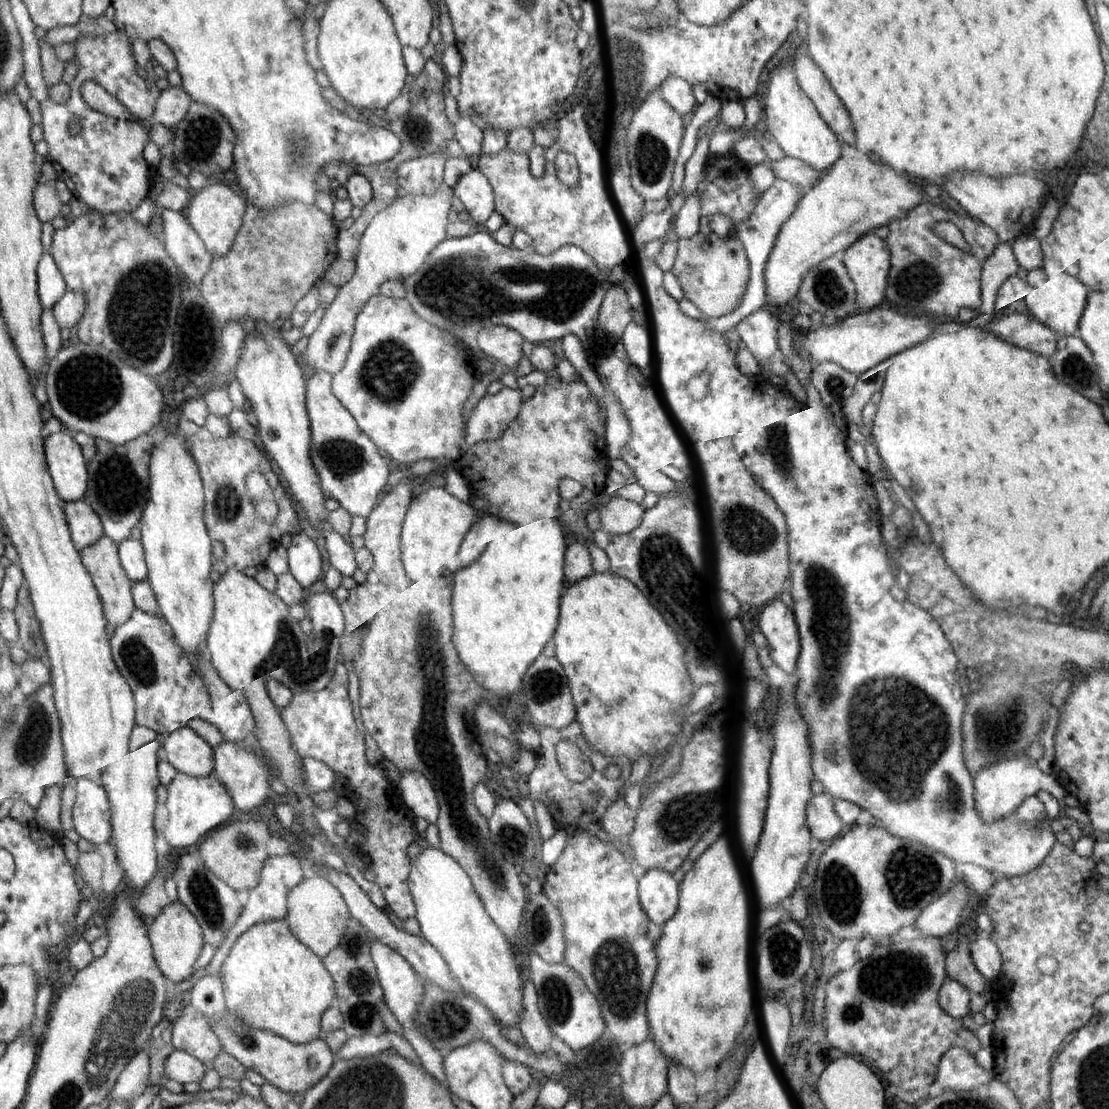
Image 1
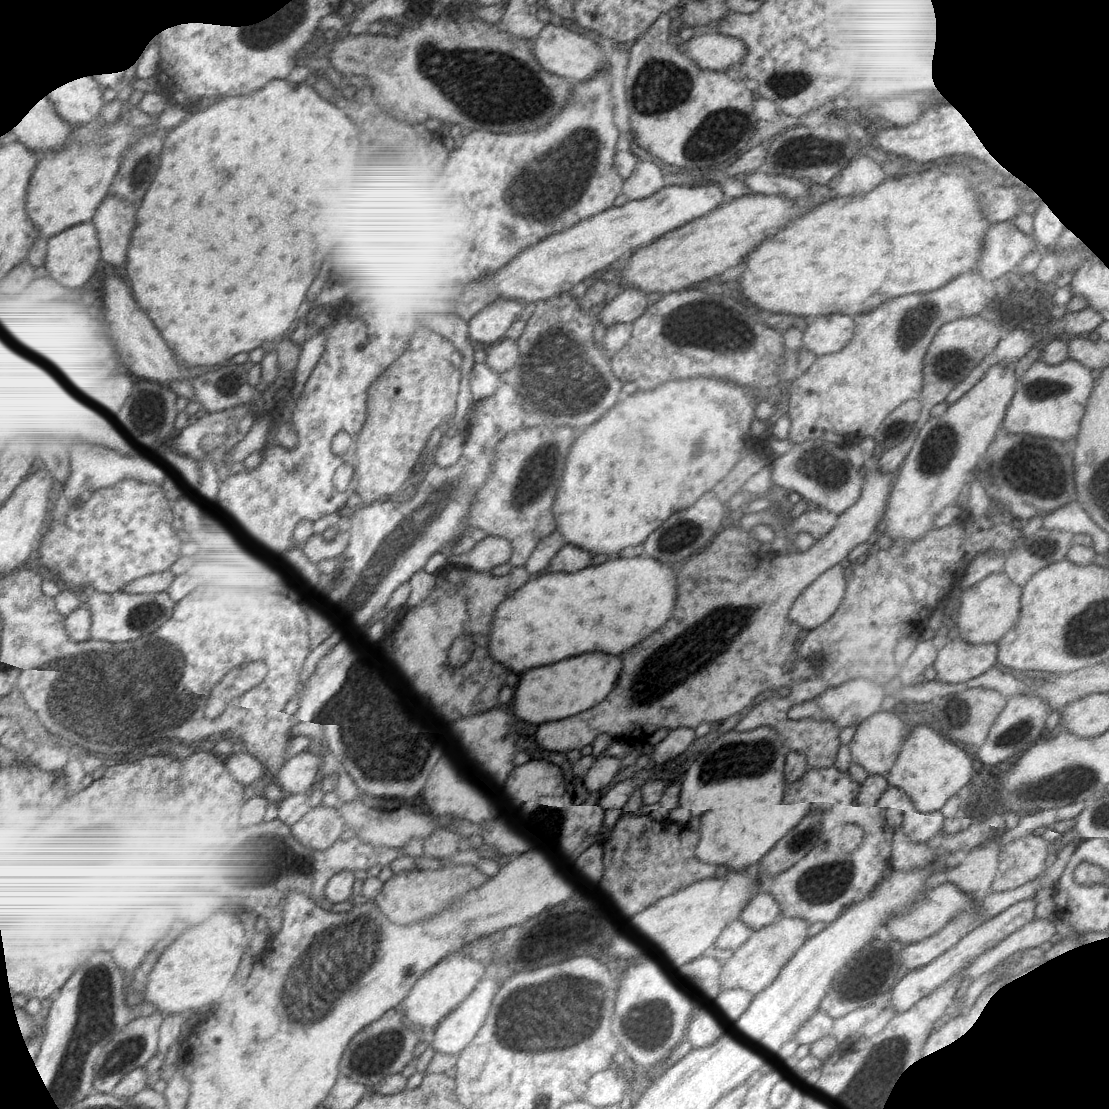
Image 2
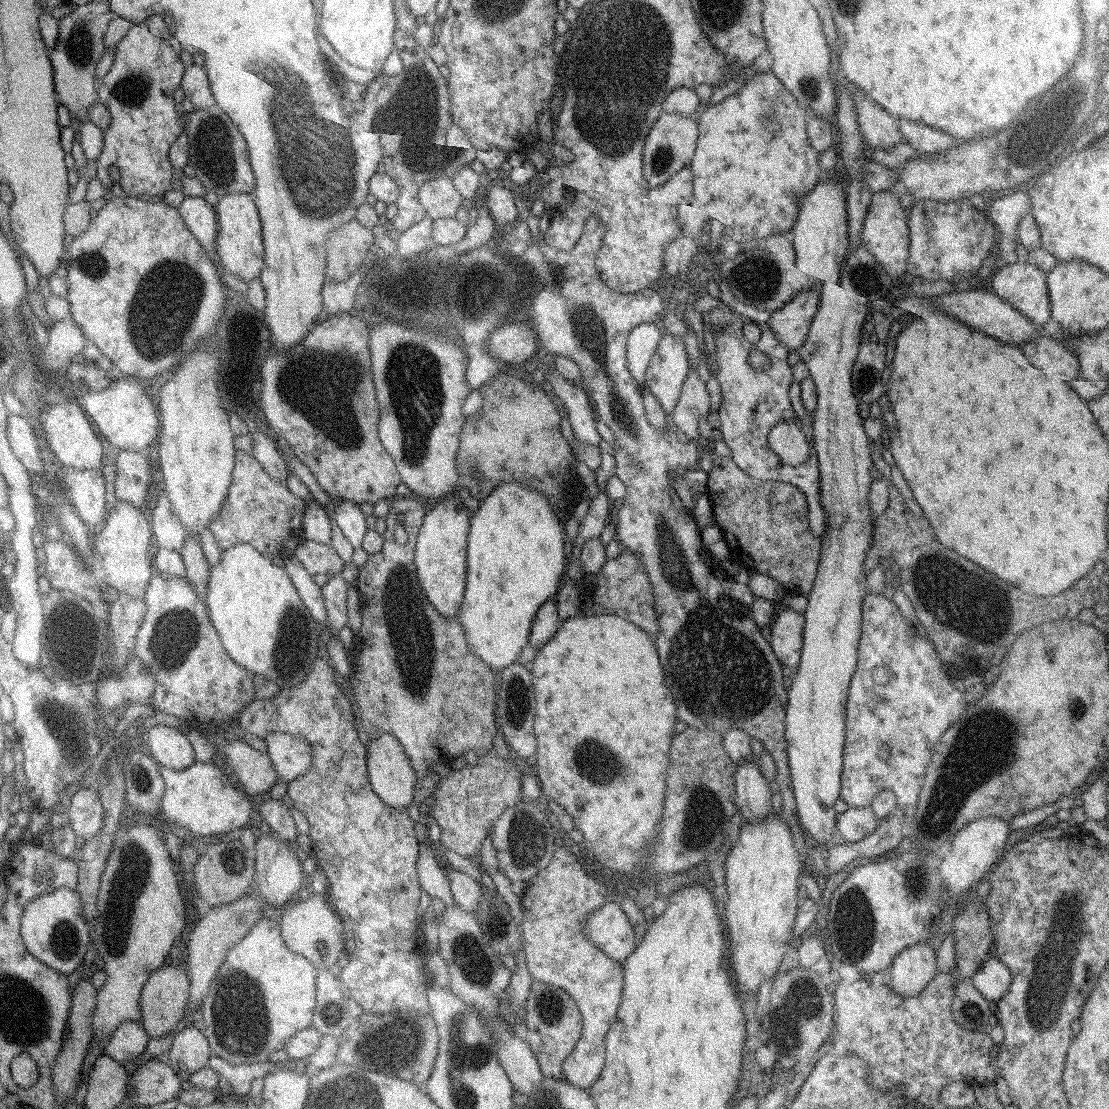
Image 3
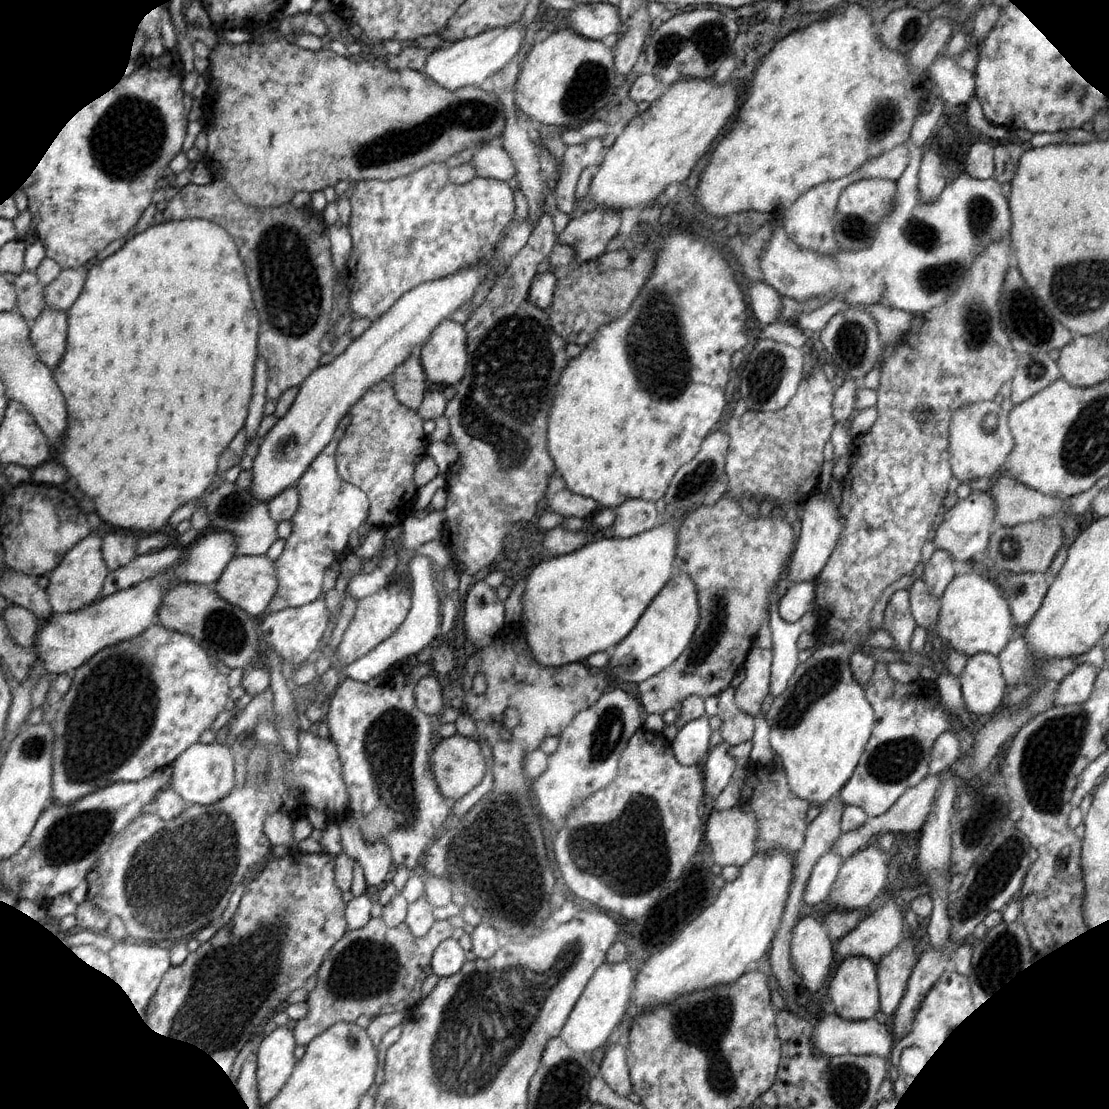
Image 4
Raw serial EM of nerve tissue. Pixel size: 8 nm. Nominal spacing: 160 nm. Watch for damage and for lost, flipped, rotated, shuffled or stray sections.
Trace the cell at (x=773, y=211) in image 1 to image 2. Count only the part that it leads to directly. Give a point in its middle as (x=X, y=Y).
(x=93, y=466)

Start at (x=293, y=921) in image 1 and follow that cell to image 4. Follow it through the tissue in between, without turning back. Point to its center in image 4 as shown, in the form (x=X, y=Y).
(x=980, y=442)

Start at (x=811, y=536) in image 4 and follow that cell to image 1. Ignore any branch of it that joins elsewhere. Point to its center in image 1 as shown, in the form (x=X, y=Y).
(x=416, y=791)

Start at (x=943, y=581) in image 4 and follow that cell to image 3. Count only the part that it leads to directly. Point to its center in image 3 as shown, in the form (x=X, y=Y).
(x=278, y=821)

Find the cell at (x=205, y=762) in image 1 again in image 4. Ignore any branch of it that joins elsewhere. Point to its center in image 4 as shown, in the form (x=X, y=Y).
(x=983, y=687)

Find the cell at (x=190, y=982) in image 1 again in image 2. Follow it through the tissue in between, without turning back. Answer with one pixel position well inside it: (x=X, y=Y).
(x=959, y=660)

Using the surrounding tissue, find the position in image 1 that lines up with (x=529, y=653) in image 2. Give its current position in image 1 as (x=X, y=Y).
(x=477, y=528)

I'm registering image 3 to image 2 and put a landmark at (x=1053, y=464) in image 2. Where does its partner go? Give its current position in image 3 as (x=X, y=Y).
(x=407, y=1056)

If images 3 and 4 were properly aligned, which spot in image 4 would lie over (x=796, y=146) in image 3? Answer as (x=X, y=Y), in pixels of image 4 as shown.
(x=96, y=692)

